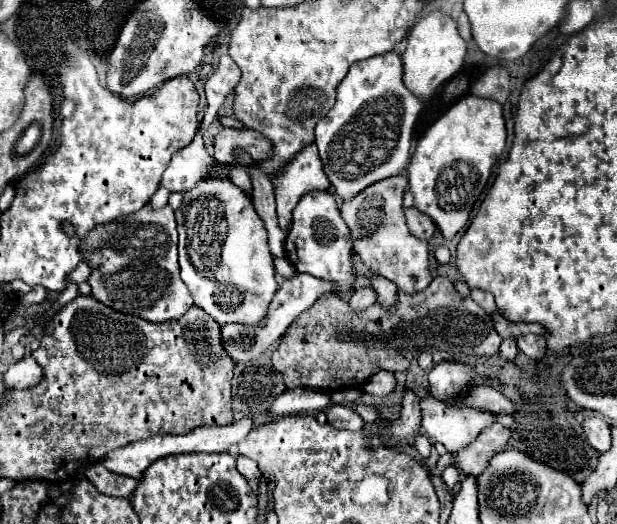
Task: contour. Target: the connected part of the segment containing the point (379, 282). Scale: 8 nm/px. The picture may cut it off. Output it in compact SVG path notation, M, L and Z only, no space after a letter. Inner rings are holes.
M358 275L354 289L364 287L364 285L372 285L372 287L376 289L376 293L378 293L378 303L380 303L382 307L392 309L392 307L396 305L396 289L398 289L398 287L396 287L392 281L380 277L380 275L378 275L378 277L372 277L372 279Z

